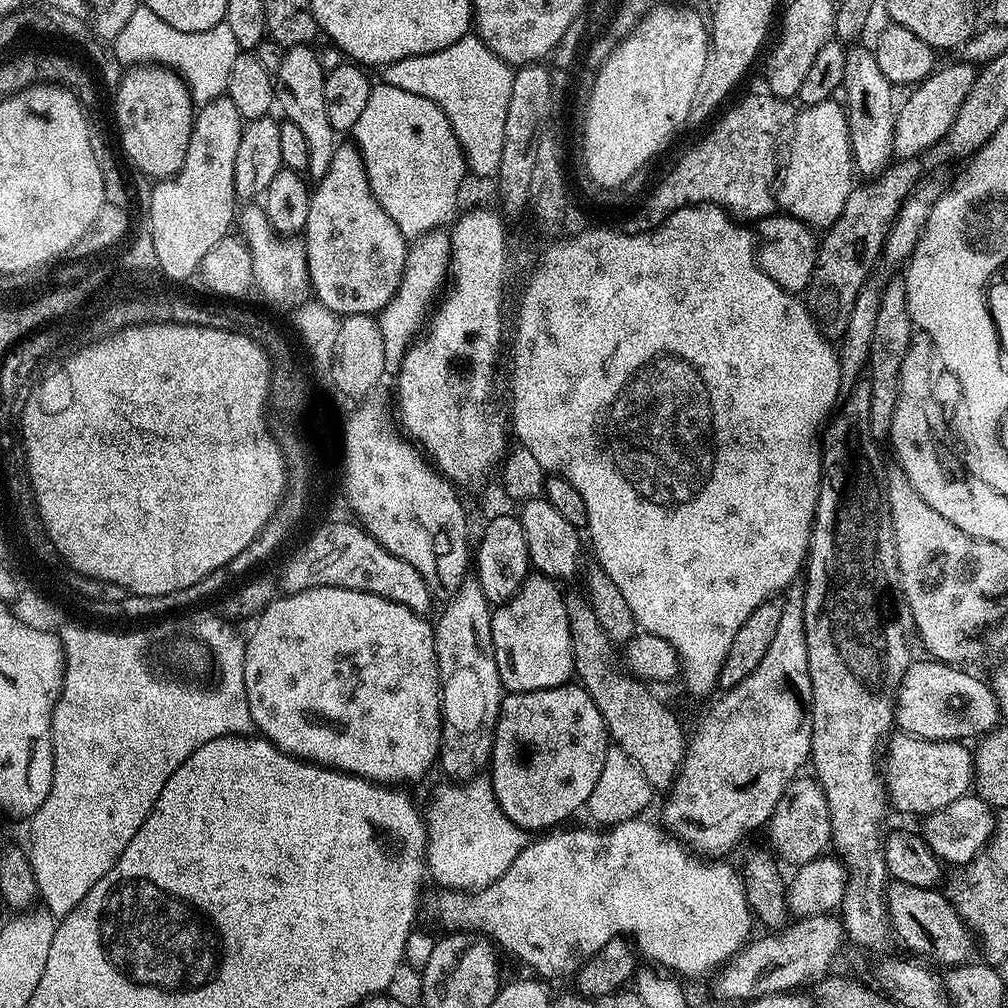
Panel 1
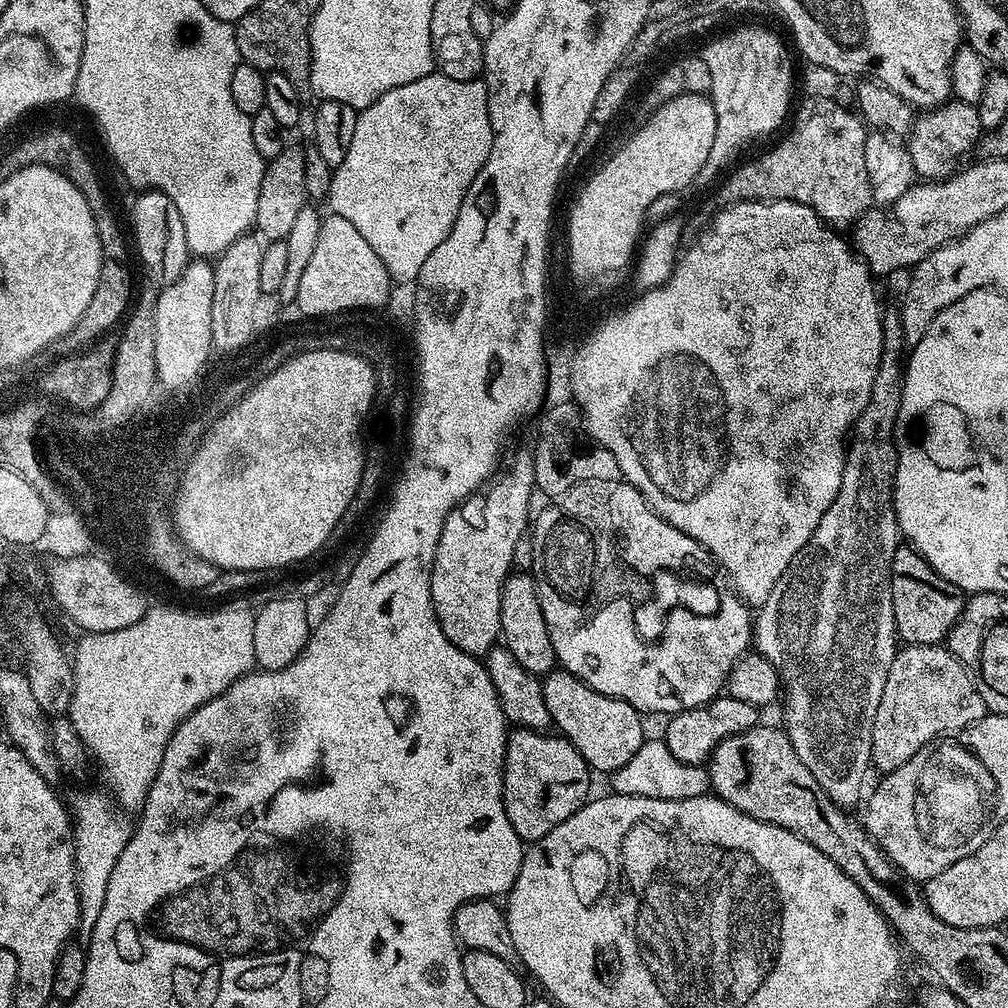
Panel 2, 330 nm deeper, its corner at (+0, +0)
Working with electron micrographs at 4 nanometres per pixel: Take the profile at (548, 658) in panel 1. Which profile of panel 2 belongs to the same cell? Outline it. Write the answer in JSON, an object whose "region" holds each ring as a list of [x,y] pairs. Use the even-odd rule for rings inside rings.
{"region":[[[563,670],[549,672],[542,680],[542,698],[546,698],[546,710],[550,710],[550,718],[555,731],[576,747],[578,754],[582,754],[582,758],[588,763],[593,773],[617,772],[622,766],[626,766],[626,762],[630,762],[630,758],[634,758],[634,754],[638,754],[638,750],[644,745],[646,733],[644,733],[645,717],[642,713],[634,706],[627,704],[625,700],[619,700],[594,690],[574,674]]]}

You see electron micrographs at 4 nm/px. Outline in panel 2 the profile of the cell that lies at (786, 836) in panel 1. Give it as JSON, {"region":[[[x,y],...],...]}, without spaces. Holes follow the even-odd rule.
{"region":[[[909,644],[901,647],[896,653],[894,662],[890,666],[890,674],[886,678],[886,686],[882,690],[882,702],[878,702],[878,714],[874,714],[874,738],[872,739],[872,764],[881,768],[881,773],[887,774],[893,772],[898,766],[902,766],[906,762],[910,762],[910,758],[914,758],[914,754],[918,754],[918,750],[922,750],[930,743],[931,740],[945,734],[955,734],[962,728],[968,728],[971,724],[977,724],[986,714],[984,699],[978,690],[975,679],[968,667],[956,657],[956,655],[948,651],[947,647],[940,644]]]}

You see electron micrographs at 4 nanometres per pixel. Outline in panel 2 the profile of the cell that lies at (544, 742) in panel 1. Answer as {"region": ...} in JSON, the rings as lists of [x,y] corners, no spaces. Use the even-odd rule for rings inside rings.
{"region":[[[513,727],[504,748],[504,809],[510,826],[525,842],[541,840],[588,803],[593,773],[578,750],[548,730]]]}

